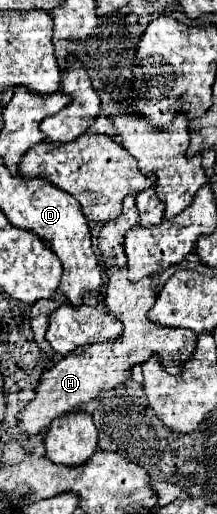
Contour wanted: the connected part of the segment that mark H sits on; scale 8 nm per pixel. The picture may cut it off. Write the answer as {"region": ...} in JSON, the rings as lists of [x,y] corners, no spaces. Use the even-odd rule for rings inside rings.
{"region":[[[121,218],[107,222],[97,238],[97,248],[101,254],[101,262],[105,268],[105,274],[109,278],[107,294],[105,294],[105,306],[109,312],[123,322],[125,330],[119,342],[107,342],[107,344],[91,344],[85,348],[79,348],[65,358],[61,358],[53,368],[45,370],[41,376],[41,382],[35,390],[35,398],[19,412],[19,430],[25,436],[35,436],[39,432],[45,432],[49,424],[59,418],[61,414],[73,412],[77,406],[91,402],[101,392],[117,388],[123,384],[129,376],[129,370],[135,364],[147,362],[153,354],[159,356],[159,362],[165,368],[177,368],[181,362],[187,362],[197,348],[197,334],[193,330],[185,328],[165,328],[151,324],[147,320],[147,312],[155,304],[157,292],[151,288],[151,278],[143,278],[137,284],[131,284],[127,278],[127,258],[123,252],[123,236],[127,230],[135,226],[131,218],[125,218],[127,224],[121,222]]]}

